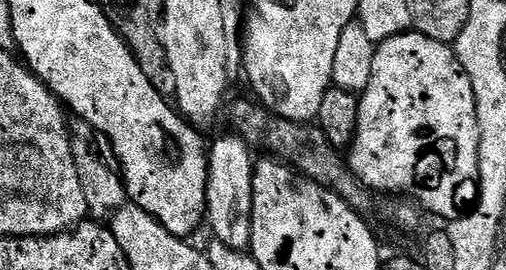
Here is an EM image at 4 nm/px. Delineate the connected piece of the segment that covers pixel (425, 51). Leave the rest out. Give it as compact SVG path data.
M415 31L399 33L379 42L374 55L370 83L359 94L358 127L346 160L357 179L373 194L397 193L409 197L421 210L445 217L445 222L459 221L475 206L480 195L478 171L478 123L476 100L470 79L456 61L449 46L431 41Z

